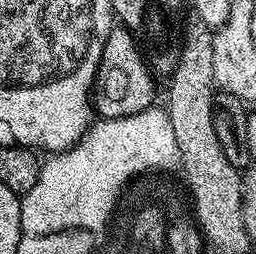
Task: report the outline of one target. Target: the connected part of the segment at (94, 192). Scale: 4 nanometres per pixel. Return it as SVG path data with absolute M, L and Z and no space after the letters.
M150 109L148 111L140 111L134 115L127 117L119 117L118 119L101 119L94 122L86 131L85 136L76 143L74 147L68 147L65 151L59 151L48 156L49 160L41 163L41 172L35 181L35 185L31 185L29 191L24 192L20 196L21 201L21 227L29 227L29 231L57 231L57 227L98 227L104 222L105 217L109 213L110 204L113 203L114 192L118 189L118 184L125 180L130 172L138 171L144 167L162 167L170 168L177 160L177 148L174 147L173 132L171 129L171 121L169 120L168 110Z

